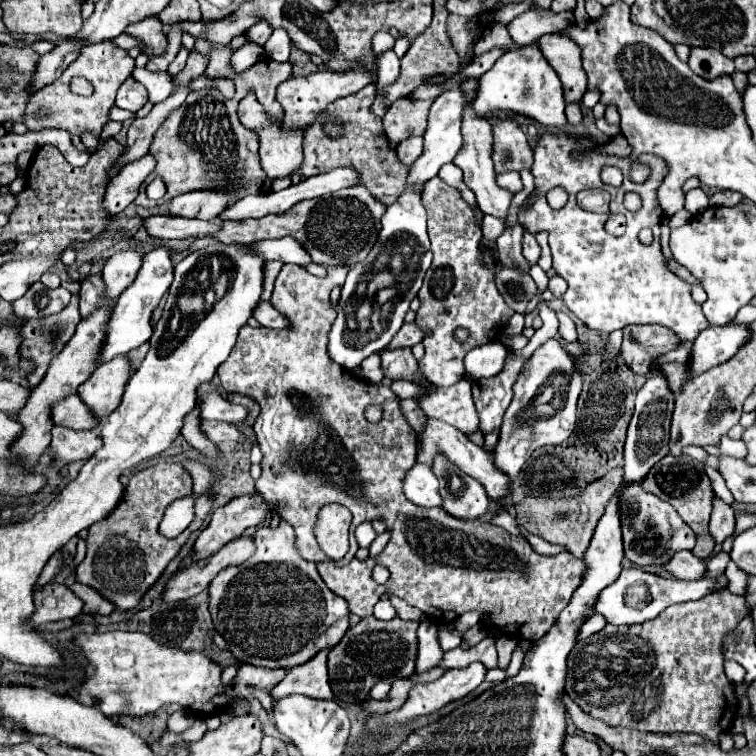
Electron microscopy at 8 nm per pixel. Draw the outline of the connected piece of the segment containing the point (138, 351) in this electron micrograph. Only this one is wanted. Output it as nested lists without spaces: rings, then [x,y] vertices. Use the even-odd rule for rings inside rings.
[[[146,341],[146,345],[140,345],[140,347],[136,347],[136,349],[132,349],[130,353],[126,353],[126,357],[128,357],[128,363],[130,363],[130,373],[134,373],[138,367],[140,367],[140,363],[144,361],[144,355],[148,353],[148,341]]]

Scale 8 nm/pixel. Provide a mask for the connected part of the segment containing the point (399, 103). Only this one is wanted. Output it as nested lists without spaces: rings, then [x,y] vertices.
[[[408,97],[396,99],[388,105],[382,117],[384,131],[392,143],[400,143],[410,135],[422,135],[426,129],[426,115],[432,101],[412,101]]]

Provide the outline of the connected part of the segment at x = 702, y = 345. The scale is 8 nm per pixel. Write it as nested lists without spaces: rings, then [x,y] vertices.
[[[744,325],[706,327],[692,343],[688,359],[688,375],[696,377],[706,369],[728,361],[748,341],[748,329]]]

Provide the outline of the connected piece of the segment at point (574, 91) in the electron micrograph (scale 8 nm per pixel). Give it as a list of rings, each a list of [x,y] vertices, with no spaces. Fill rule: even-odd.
[[[542,35],[538,39],[538,47],[562,81],[566,105],[580,103],[586,91],[586,73],[580,61],[580,49],[574,41],[562,35]]]

